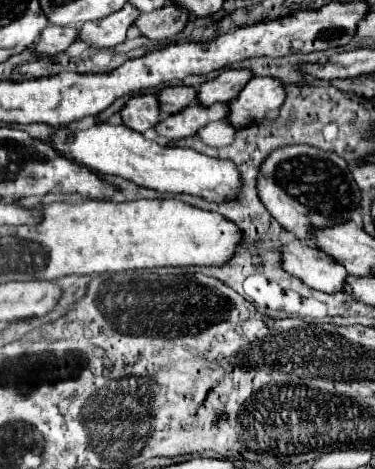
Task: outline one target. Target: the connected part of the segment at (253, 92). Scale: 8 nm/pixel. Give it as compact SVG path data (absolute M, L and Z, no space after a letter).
M254 77L240 95L230 101L230 123L246 127L252 121L262 121L270 111L278 111L286 99L286 91L276 77Z

